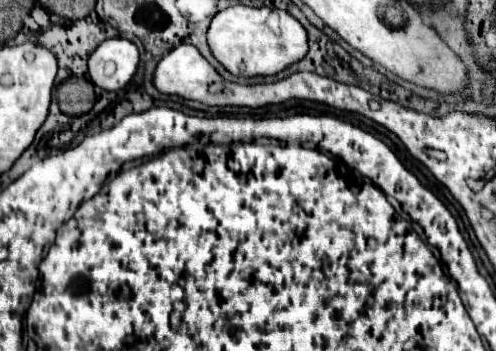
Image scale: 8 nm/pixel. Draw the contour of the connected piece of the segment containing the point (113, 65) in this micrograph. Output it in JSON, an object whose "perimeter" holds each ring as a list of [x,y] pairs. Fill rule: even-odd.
{"perimeter":[[[122,37],[106,39],[88,59],[88,73],[94,85],[104,91],[120,91],[130,83],[140,65],[138,47]]]}

